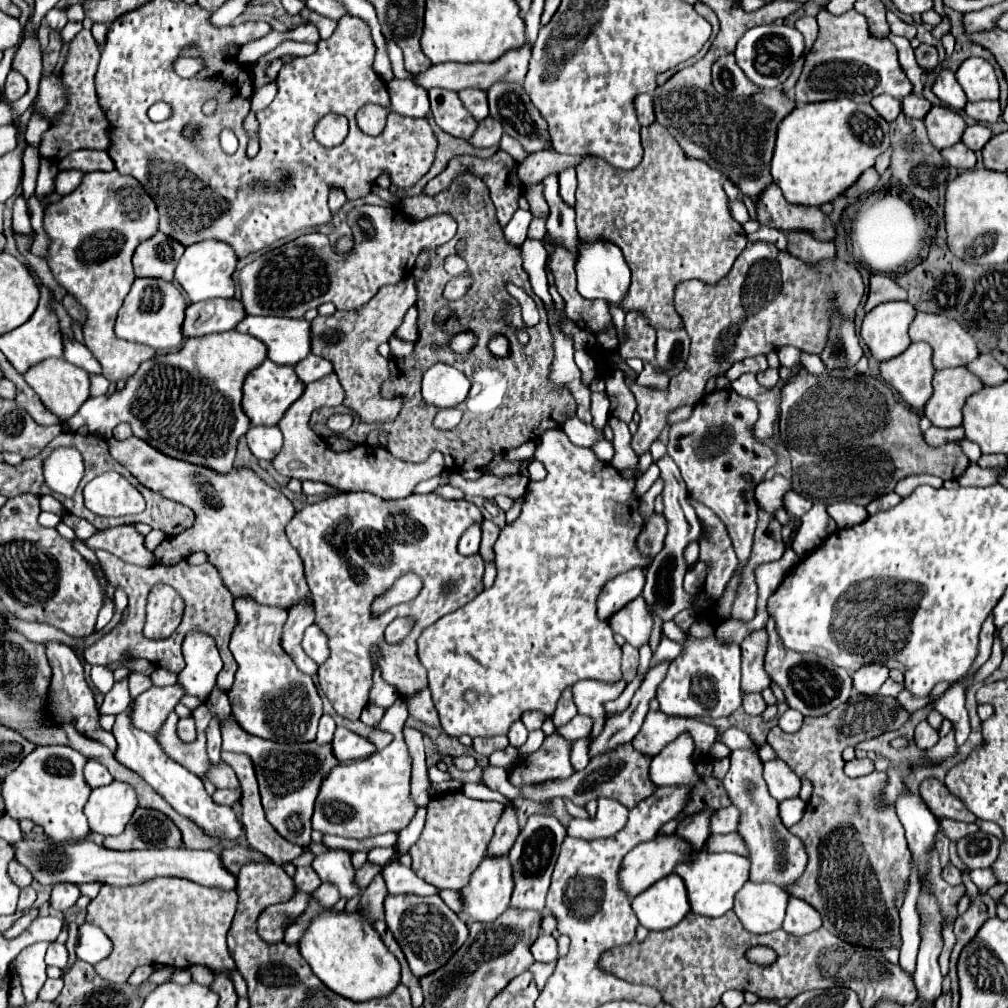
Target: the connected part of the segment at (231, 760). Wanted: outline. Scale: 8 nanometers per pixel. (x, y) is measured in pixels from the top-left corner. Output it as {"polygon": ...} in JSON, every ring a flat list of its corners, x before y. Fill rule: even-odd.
{"polygon":[[222,752,220,756,222,756,224,762,228,762,234,768,234,772,236,772,236,776,240,780,240,788,242,788,242,800,240,800,242,814,240,814,240,822,244,826,244,838,246,838,246,842,254,850,266,854,274,864,286,864,286,862,294,860,296,856,300,856,302,854,302,848,296,846,296,844,290,844,288,840,284,840,282,836,278,836,278,832,268,824,268,820,264,816,264,810,262,810,262,804,260,804,258,782,256,782,256,772,252,770,252,760,248,760,248,756,236,754,236,752]]}

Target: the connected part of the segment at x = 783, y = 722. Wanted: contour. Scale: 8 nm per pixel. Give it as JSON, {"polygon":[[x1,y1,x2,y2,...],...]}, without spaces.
{"polygon":[[786,708,786,712,778,718,778,726,784,730,784,732,796,732,802,724,802,714,792,710,792,708]]}

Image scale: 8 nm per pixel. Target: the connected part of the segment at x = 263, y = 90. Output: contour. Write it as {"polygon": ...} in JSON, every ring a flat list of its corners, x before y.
{"polygon":[[268,82,268,84,260,86,260,88,254,92,254,96,252,96,252,110,262,110,262,108,266,108,266,106,274,100,276,92,278,92,276,82]]}

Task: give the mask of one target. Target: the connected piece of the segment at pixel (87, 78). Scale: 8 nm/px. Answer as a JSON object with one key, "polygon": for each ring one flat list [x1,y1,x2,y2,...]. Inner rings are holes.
{"polygon":[[82,30,74,36,74,40,68,46,68,56,64,60,62,66,62,78,60,82,64,84,64,88,68,88,68,104,64,106,64,112,60,112,60,120,58,124,52,124,40,140,40,156,50,158,50,160,60,160,66,154,74,152,74,150,82,150,82,148,90,148,90,150,110,150,110,120,106,118,98,96,94,83,94,75,97,71,100,59,100,44,92,38,90,30]]}

